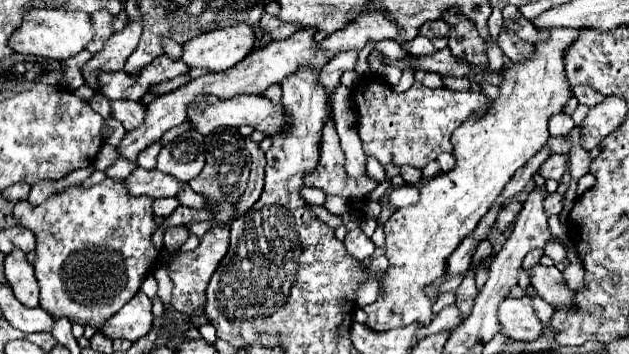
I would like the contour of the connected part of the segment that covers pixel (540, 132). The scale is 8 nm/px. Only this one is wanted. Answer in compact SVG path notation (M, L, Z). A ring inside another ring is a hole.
M571 29L549 31L551 39L535 47L535 57L523 63L513 63L511 69L503 71L505 79L499 87L501 95L493 101L487 115L471 119L453 131L453 157L457 159L455 169L425 181L419 187L419 201L397 209L385 221L385 255L389 259L387 283L383 285L385 295L383 299L363 307L367 313L367 327L373 331L431 321L431 305L435 299L425 297L425 285L443 277L447 257L469 233L477 229L481 217L491 209L513 173L523 167L549 139L549 117L561 113L563 105L571 97L571 85L563 71L563 51L579 35L579 31Z

